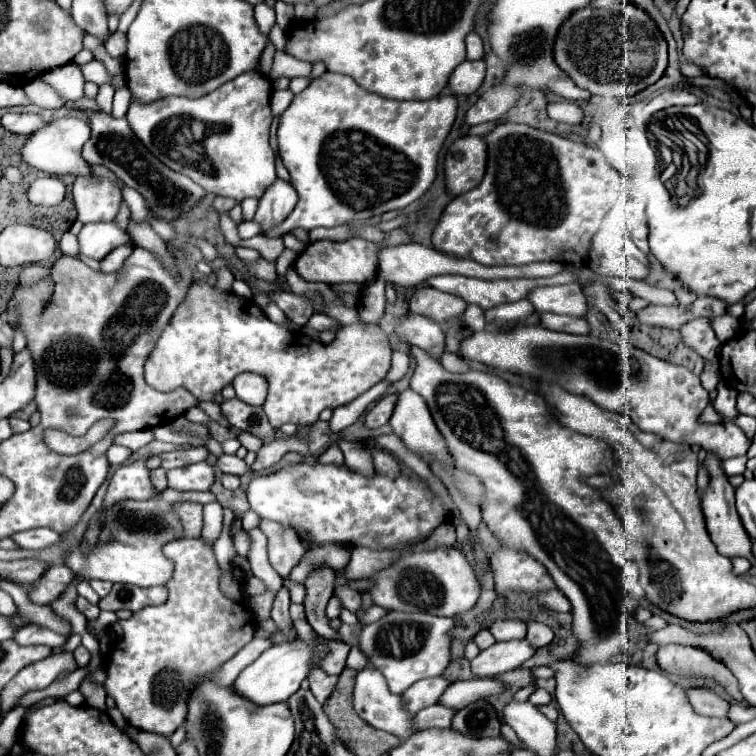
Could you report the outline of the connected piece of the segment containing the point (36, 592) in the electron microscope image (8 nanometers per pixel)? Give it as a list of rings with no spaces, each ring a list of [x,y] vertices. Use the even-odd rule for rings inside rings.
[[[51,566],[33,584],[33,588],[27,592],[27,596],[33,604],[49,604],[67,588],[67,584],[73,578],[75,578],[75,572],[69,570],[67,566]]]

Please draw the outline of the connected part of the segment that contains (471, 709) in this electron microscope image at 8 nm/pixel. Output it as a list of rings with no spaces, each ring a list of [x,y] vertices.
[[[477,700],[455,712],[451,728],[469,736],[499,736],[499,716],[487,700]]]

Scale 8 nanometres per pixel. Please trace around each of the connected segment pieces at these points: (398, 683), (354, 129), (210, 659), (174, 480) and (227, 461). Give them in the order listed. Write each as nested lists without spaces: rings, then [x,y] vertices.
[[[389,612],[379,622],[365,624],[361,628],[359,646],[373,662],[373,666],[385,676],[389,690],[393,694],[401,694],[421,678],[441,676],[449,664],[449,630],[453,626],[453,618],[431,616],[425,612]]]
[[[325,72],[321,74],[319,78],[313,78],[311,84],[295,94],[293,102],[289,104],[289,108],[279,116],[279,128],[277,128],[277,140],[279,140],[279,150],[281,150],[281,158],[283,158],[283,164],[285,168],[289,170],[289,176],[291,176],[291,184],[293,188],[297,190],[299,194],[299,200],[297,200],[297,206],[293,208],[293,212],[275,228],[271,228],[267,232],[265,238],[279,238],[281,234],[289,232],[289,230],[295,230],[295,228],[305,228],[305,230],[311,230],[311,228],[333,228],[333,226],[341,226],[341,224],[347,224],[349,220],[359,220],[359,218],[371,218],[371,216],[381,216],[383,212],[387,210],[403,210],[407,204],[415,202],[419,196],[425,194],[425,190],[431,186],[431,182],[435,180],[435,174],[437,174],[437,154],[443,146],[443,140],[447,138],[453,122],[455,122],[455,114],[457,114],[457,100],[455,96],[437,96],[437,98],[431,98],[431,100],[391,100],[391,98],[383,98],[379,94],[371,94],[363,88],[359,88],[355,84],[355,80],[351,80],[349,76],[343,76],[343,74],[335,74],[335,72]]]
[[[203,538],[169,542],[163,546],[163,552],[175,562],[175,576],[167,582],[169,600],[161,606],[143,608],[135,612],[129,620],[117,620],[117,624],[123,628],[123,636],[113,646],[107,660],[105,690],[109,696],[115,698],[117,708],[133,726],[169,736],[185,724],[189,698],[195,688],[203,684],[203,680],[211,672],[215,672],[215,668],[233,658],[247,642],[251,642],[255,632],[255,620],[251,620],[251,612],[243,604],[237,604],[235,600],[221,594],[221,570],[215,562],[213,546],[207,546]]]
[[[203,460],[185,468],[173,468],[167,472],[169,486],[175,490],[211,490],[215,482],[213,464]]]
[[[223,454],[223,456],[217,460],[217,468],[219,468],[221,472],[239,474],[239,476],[251,472],[251,468],[245,464],[245,460],[241,460],[241,458],[237,458],[237,456],[227,456],[227,454]]]

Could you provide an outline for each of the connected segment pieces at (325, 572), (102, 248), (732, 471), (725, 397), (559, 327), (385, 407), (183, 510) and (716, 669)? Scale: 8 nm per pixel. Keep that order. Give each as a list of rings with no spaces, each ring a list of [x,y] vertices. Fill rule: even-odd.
[[[331,568],[315,570],[315,574],[311,574],[305,582],[305,590],[307,590],[305,612],[307,612],[307,620],[313,626],[313,630],[327,640],[341,640],[339,632],[331,626],[325,614],[327,602],[335,590],[335,572]]]
[[[115,222],[85,224],[77,238],[79,238],[79,252],[93,260],[103,260],[119,244],[129,242],[127,232],[121,230]]]
[[[739,456],[739,458],[729,458],[723,462],[723,472],[725,476],[735,476],[735,474],[743,474],[745,472],[745,462],[747,456]]]
[[[719,382],[719,386],[717,386],[717,398],[715,398],[715,408],[727,420],[731,420],[733,416],[737,416],[735,398],[737,398],[737,390],[731,388],[731,386],[727,386],[725,382]]]
[[[553,312],[537,314],[537,318],[539,318],[539,326],[551,328],[551,330],[557,330],[557,332],[571,332],[571,334],[589,332],[589,326],[587,326],[587,322],[583,318],[561,316],[561,314],[553,314]]]
[[[385,396],[379,402],[375,402],[373,408],[369,408],[365,414],[365,426],[381,428],[383,424],[387,424],[391,418],[391,412],[393,412],[393,404],[395,404],[395,396]]]
[[[177,502],[173,504],[173,510],[183,526],[179,538],[199,538],[203,528],[203,506],[197,502]]]
[[[669,644],[659,648],[657,652],[657,662],[661,668],[681,674],[685,678],[693,678],[693,684],[723,684],[727,694],[733,700],[739,700],[741,704],[745,704],[743,696],[739,696],[739,686],[735,676],[715,658],[711,658],[707,652],[697,650],[697,648],[687,648],[687,646],[677,646],[677,644]]]

